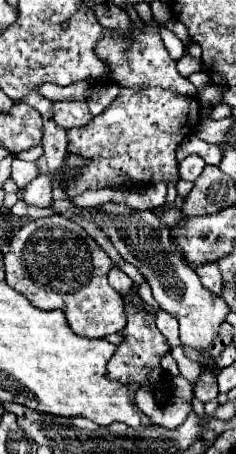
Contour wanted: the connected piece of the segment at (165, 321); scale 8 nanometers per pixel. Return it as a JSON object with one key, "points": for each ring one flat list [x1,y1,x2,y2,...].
{"points":[[157,309,157,329,163,333,163,337,167,339,167,343,171,347,179,347,181,341,179,341,179,331,177,331,177,321,175,317,167,315,167,311,159,311]]}

